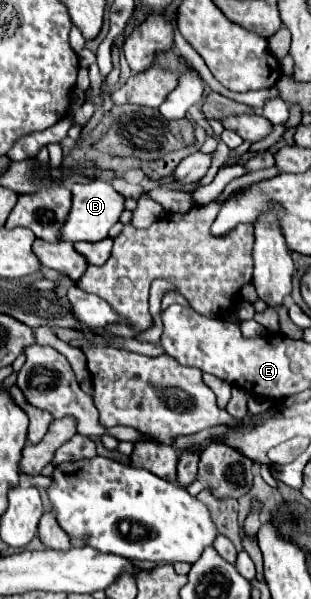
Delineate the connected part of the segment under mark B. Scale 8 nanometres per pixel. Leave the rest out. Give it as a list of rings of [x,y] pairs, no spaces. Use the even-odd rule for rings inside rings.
[[[94,179],[90,183],[74,183],[70,187],[72,191],[72,211],[68,215],[68,221],[60,233],[62,241],[100,241],[108,235],[108,231],[120,221],[120,215],[124,211],[124,195],[120,195],[110,183],[102,179]]]

